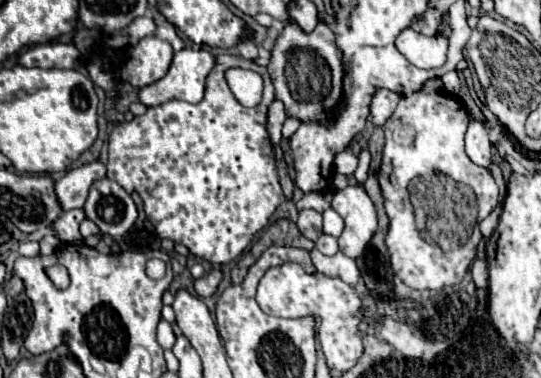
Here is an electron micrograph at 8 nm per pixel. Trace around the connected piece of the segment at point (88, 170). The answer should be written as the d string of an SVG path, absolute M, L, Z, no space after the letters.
M102 161L80 165L62 175L60 181L56 181L56 195L62 203L62 211L82 207L86 203L90 185L102 177L106 177L106 167Z

